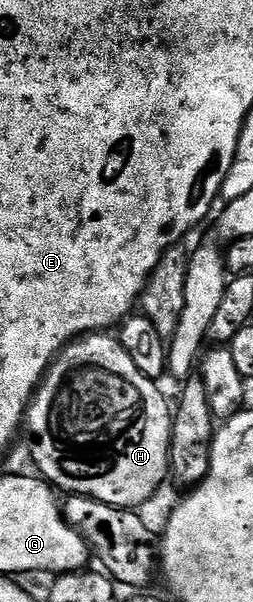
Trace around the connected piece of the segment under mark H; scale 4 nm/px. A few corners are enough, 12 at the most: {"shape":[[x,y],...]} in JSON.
{"shape":[[108,332],[25,410],[36,472],[136,510],[167,481],[171,405]]}

